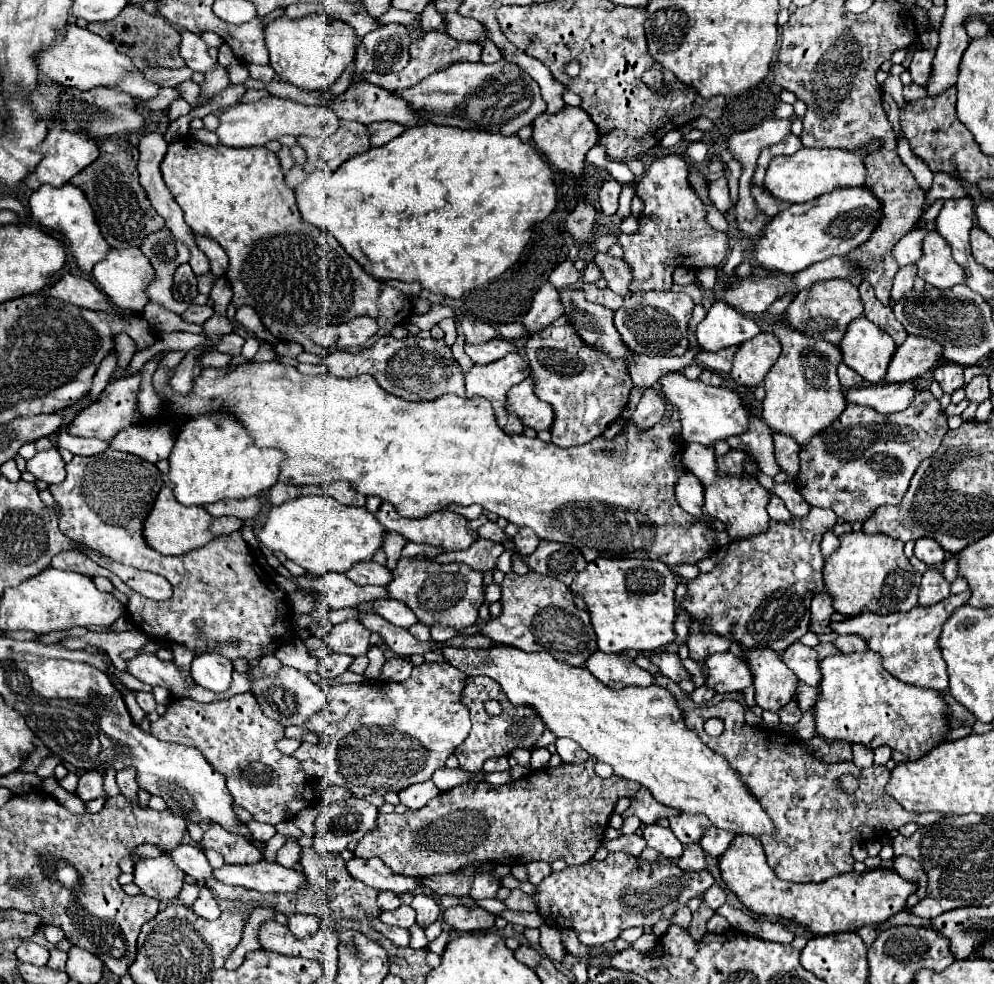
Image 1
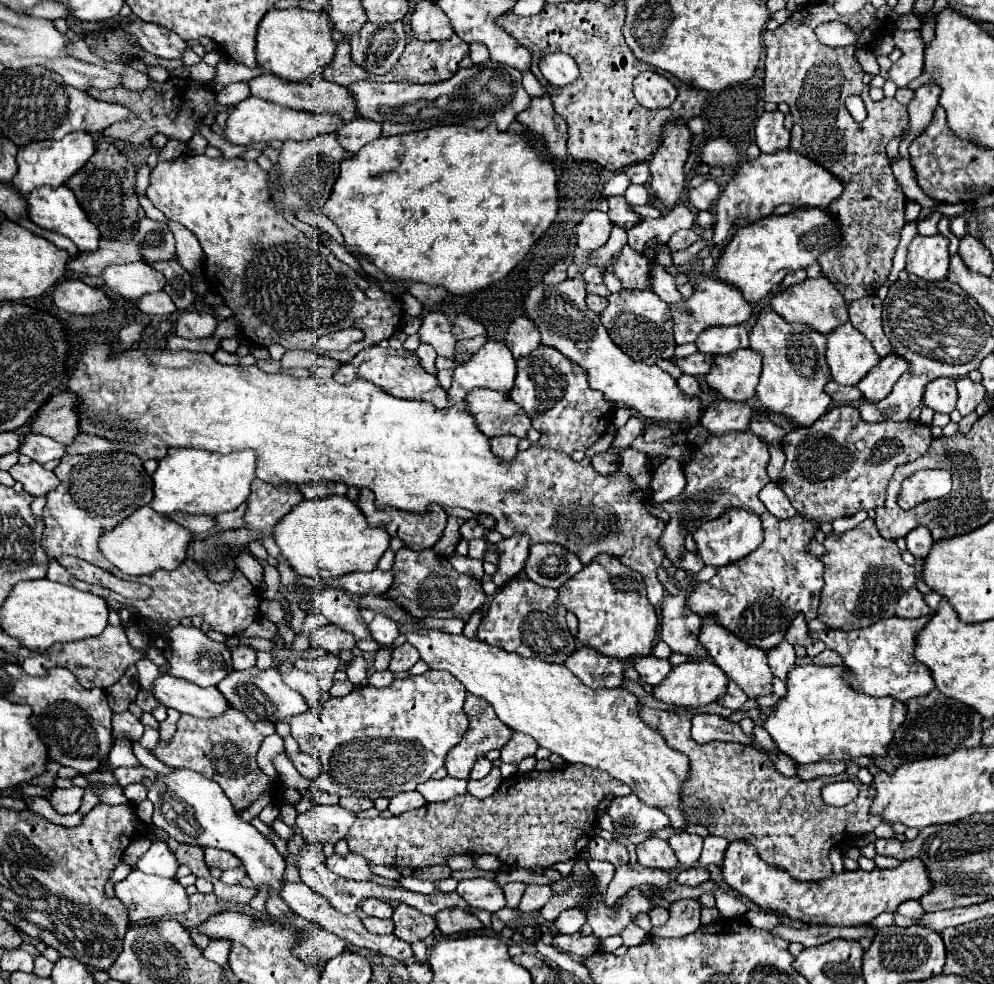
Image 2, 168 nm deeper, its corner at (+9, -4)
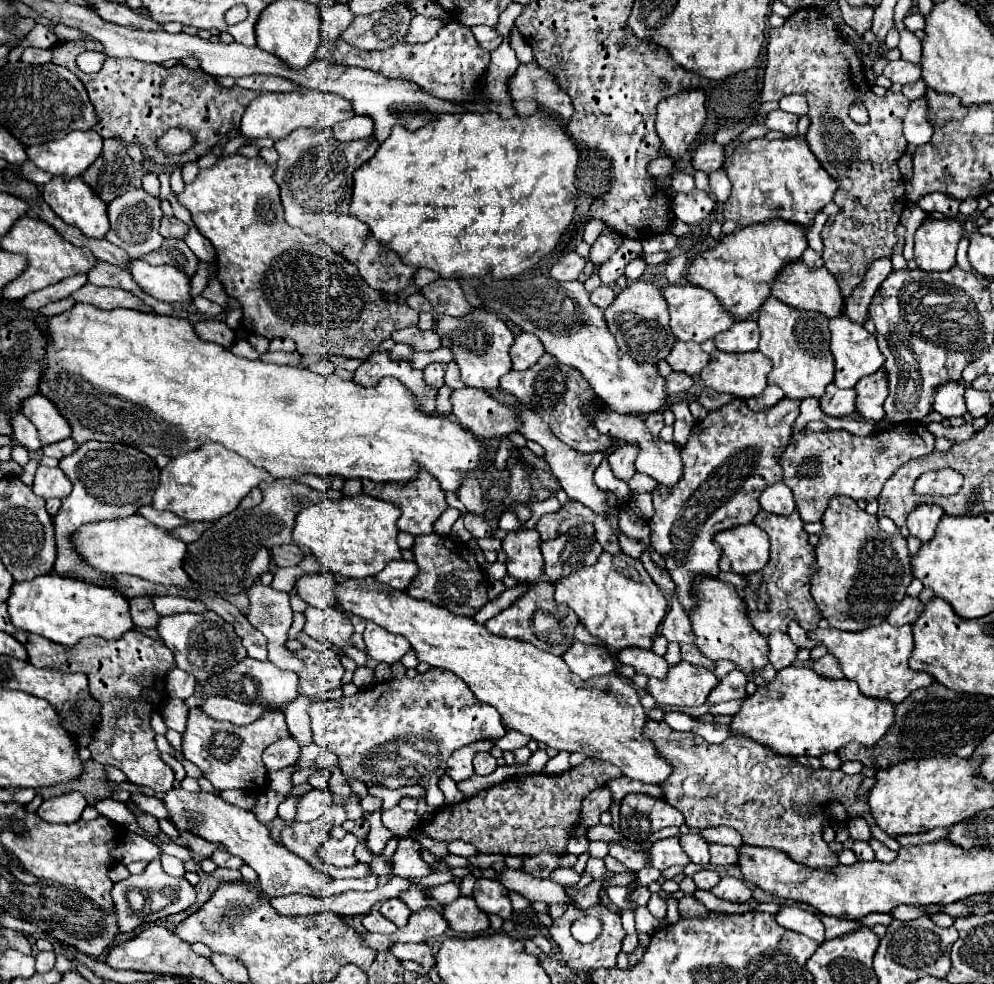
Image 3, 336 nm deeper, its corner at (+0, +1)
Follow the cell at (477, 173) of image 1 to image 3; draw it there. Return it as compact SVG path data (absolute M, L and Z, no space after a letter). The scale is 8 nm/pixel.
M536 112L528 118L512 118L512 120L500 120L498 114L444 114L432 124L426 124L424 128L416 132L408 132L406 128L398 126L392 130L388 140L380 144L376 154L364 162L354 172L354 192L350 202L350 214L358 220L366 222L370 226L370 236L376 238L382 246L388 246L398 256L402 256L404 264L410 264L414 268L430 268L442 278L482 278L490 274L496 280L502 278L514 278L522 274L524 270L532 268L542 256L550 254L554 246L558 244L562 232L568 228L574 216L574 176L578 166L578 150L570 136L564 132L564 128L558 124L558 120L546 112Z

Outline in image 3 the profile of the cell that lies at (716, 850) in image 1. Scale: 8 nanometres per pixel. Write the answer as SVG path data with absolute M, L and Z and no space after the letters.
M710 844L710 864L724 866L724 864L736 864L736 862L738 862L738 850L734 846Z

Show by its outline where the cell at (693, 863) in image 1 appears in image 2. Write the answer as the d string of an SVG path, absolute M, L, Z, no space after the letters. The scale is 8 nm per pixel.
M683 869L683 871L677 873L677 883L681 883L681 885L699 887L705 881L709 881L709 871L707 869Z

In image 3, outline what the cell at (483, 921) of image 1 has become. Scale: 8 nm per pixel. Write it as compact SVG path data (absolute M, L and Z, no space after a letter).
M458 896L452 904L444 906L444 918L448 920L450 928L456 932L482 932L490 926L488 916L476 906L470 896Z

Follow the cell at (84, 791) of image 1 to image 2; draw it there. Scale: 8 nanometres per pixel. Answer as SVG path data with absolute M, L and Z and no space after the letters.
M69 787L69 789L53 789L49 803L51 807L59 813L59 815L67 815L67 813L75 813L81 805L81 797L83 797L83 789L81 787Z

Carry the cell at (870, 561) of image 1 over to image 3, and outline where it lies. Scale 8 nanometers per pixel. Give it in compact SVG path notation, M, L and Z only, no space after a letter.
M846 496L830 500L822 524L824 530L816 546L818 570L810 588L822 616L832 628L850 632L882 624L914 580L906 538L902 534L884 534L878 528L876 516L868 516Z

